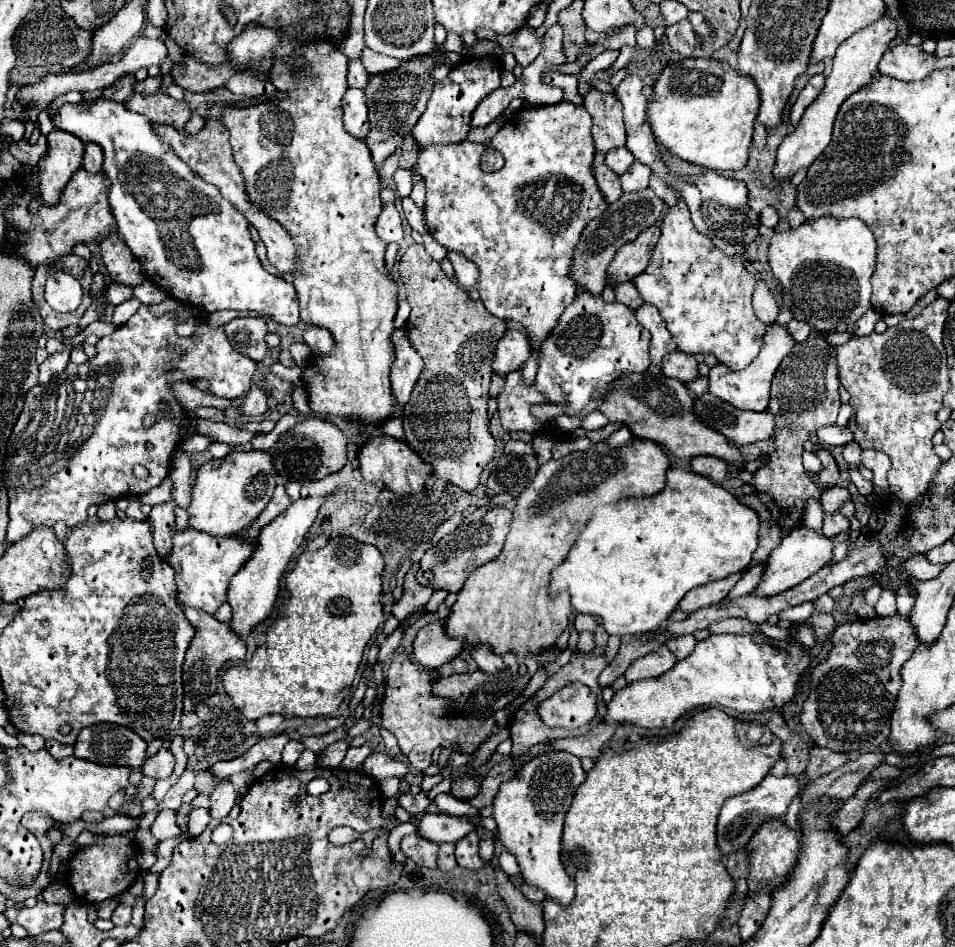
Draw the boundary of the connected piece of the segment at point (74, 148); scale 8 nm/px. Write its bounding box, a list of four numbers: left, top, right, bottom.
[39,130,85,206]

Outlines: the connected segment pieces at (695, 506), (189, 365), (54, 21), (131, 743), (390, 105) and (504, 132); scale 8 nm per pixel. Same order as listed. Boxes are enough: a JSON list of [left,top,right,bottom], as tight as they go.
[[549,468,757,636],[3,304,257,544],[9,6,93,86],[75,722,147,768],[365,48,445,164],[413,102,607,348]]

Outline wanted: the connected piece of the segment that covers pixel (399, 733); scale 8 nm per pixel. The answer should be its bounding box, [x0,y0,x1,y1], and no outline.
[381,650,495,770]

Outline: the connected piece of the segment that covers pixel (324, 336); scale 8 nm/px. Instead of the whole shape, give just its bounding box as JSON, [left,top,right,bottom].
[303,326,335,354]

